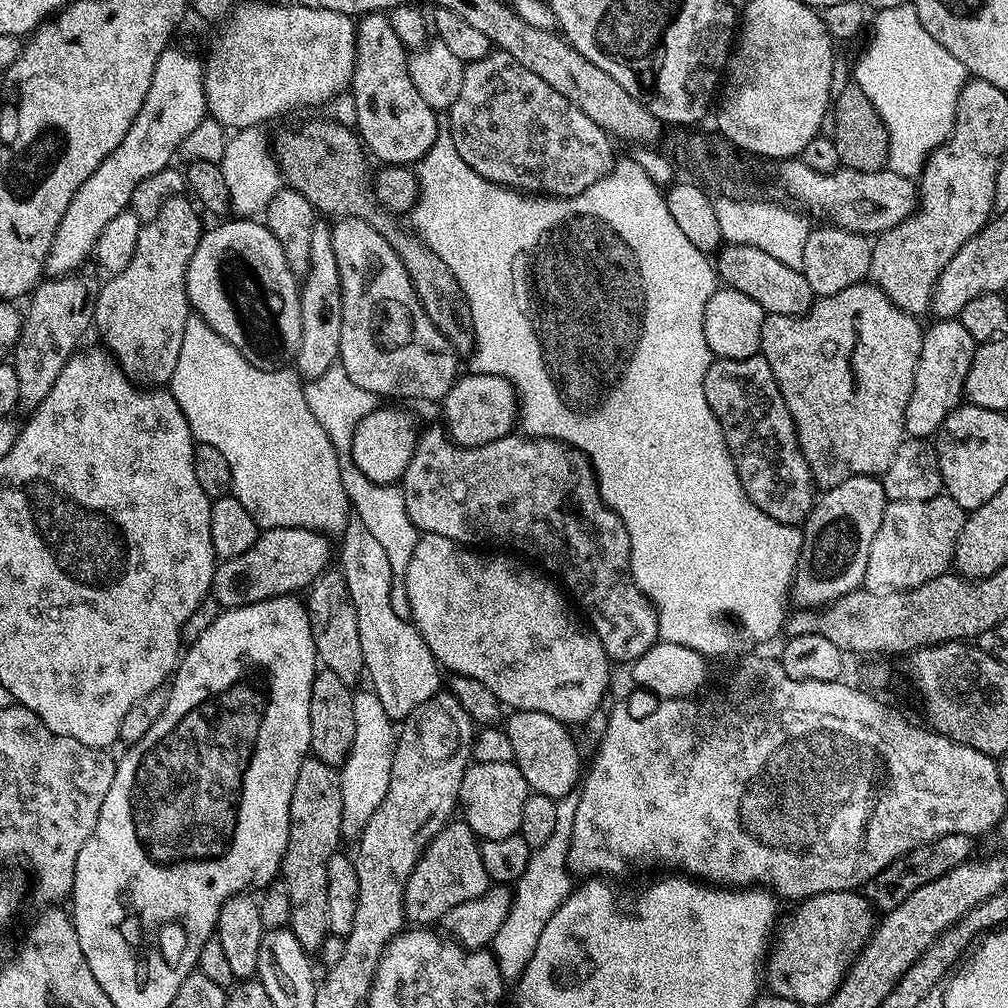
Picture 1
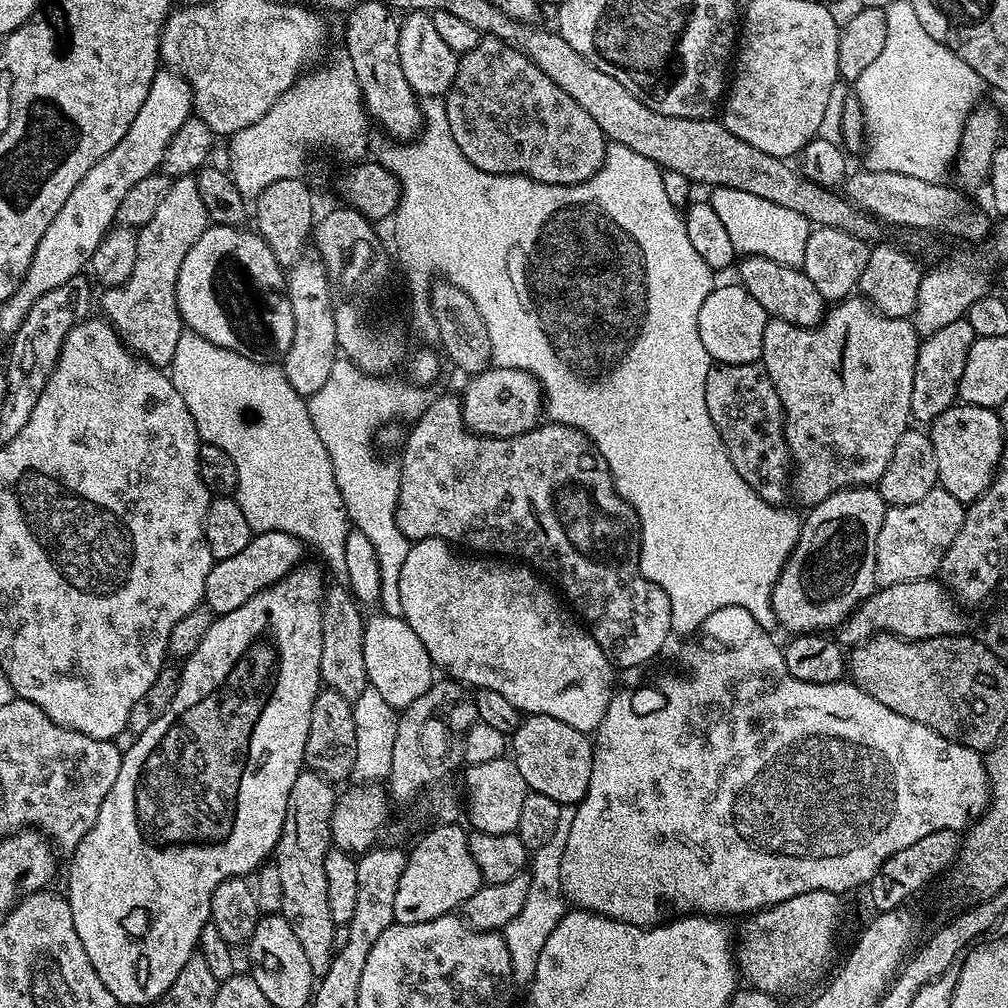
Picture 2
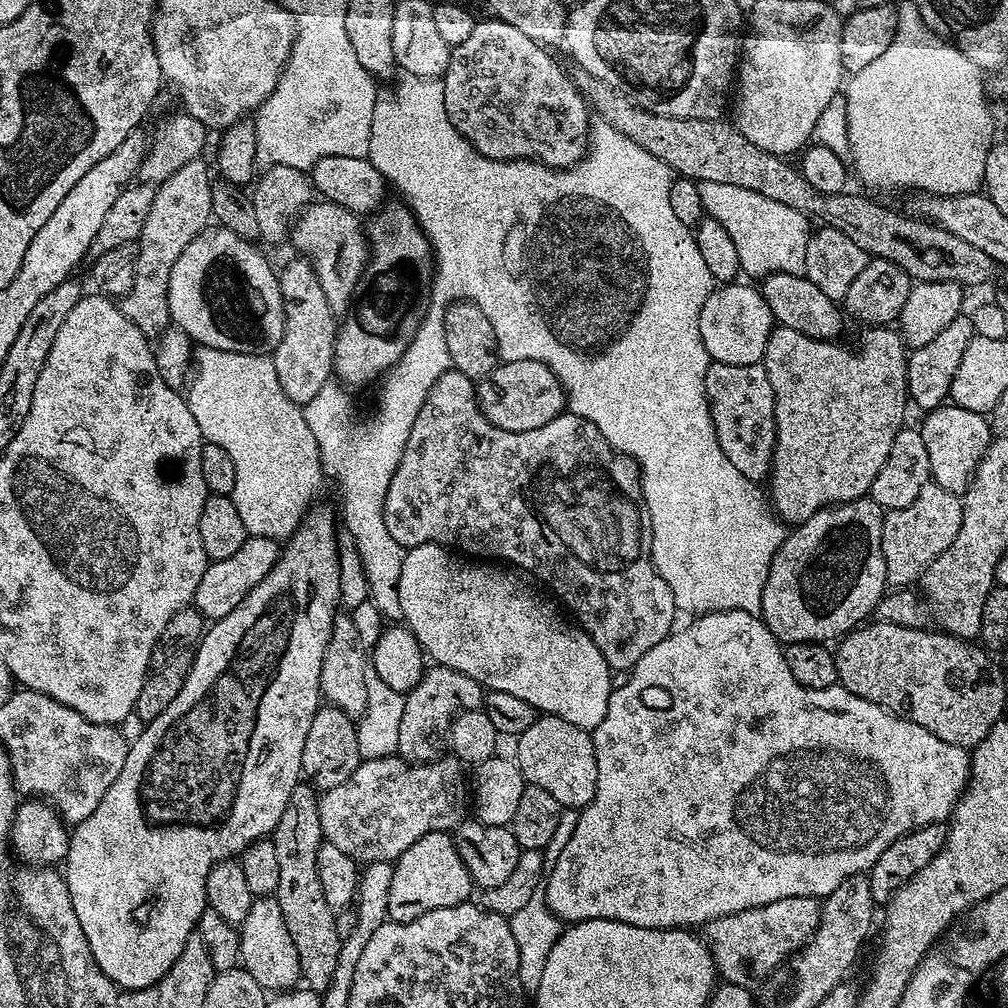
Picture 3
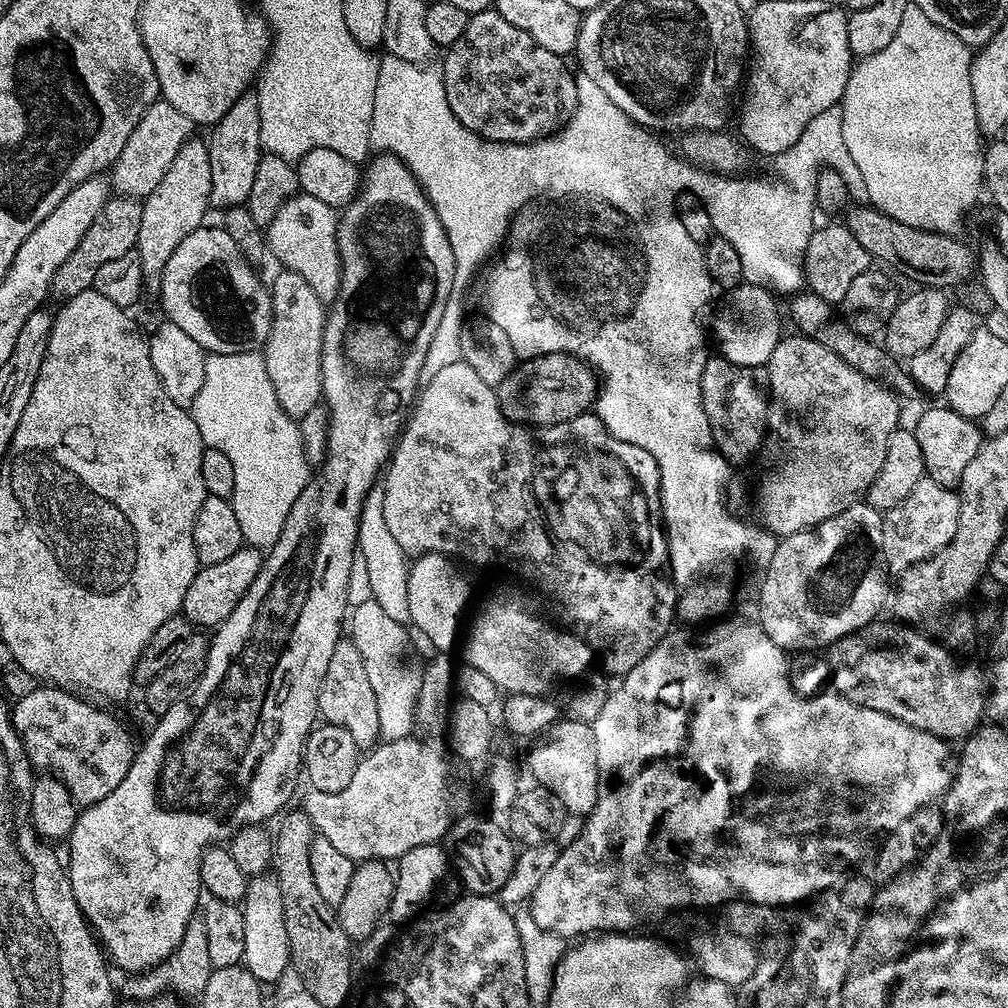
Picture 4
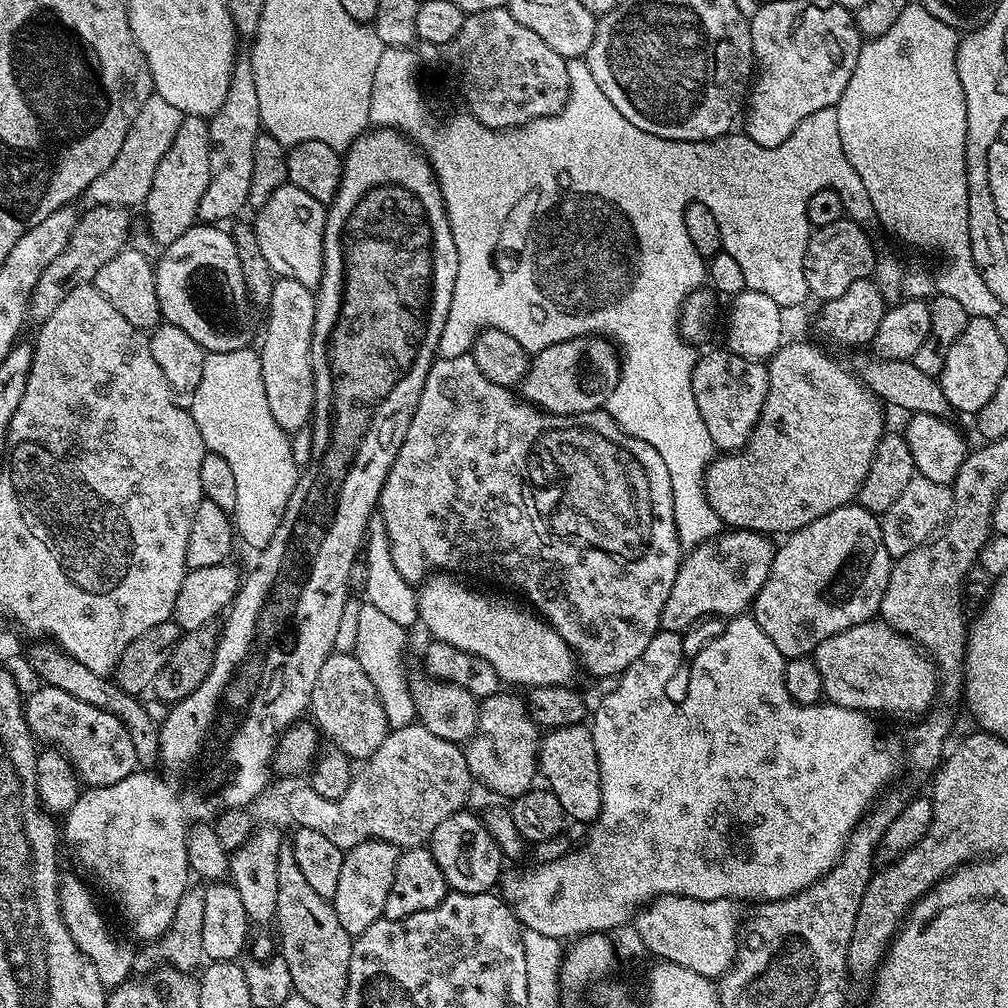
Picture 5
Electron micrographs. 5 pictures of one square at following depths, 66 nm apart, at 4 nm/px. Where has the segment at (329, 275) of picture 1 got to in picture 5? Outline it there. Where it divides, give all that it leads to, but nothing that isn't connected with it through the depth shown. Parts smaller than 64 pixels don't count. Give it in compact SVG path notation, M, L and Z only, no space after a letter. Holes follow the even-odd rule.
M281 276L276 279L266 307L268 321L264 324L264 341L258 345L260 365L262 366L262 386L266 386L266 404L274 422L282 426L286 433L297 432L300 428L309 427L314 410L314 370L312 369L312 335L314 334L314 310L316 309L315 291L294 278Z

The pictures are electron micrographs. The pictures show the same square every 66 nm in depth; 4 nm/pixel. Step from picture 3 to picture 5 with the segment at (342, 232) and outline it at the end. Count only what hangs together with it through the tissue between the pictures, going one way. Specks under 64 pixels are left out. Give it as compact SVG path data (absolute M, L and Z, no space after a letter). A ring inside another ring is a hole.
M287 183L274 190L270 198L255 213L252 224L257 235L259 249L269 262L270 270L277 276L294 278L302 286L313 290L322 282L322 258L324 257L324 231L328 209L318 198L310 198L306 190Z

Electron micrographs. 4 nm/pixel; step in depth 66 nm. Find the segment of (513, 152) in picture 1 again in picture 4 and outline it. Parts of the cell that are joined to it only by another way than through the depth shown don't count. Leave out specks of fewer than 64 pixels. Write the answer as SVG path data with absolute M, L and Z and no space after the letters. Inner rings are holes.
M495 10L471 13L462 38L447 45L445 52L448 53L442 71L446 102L450 102L454 118L482 138L503 144L525 144L527 140L560 131L578 106L576 76L564 65L565 57L540 46L530 34L506 22Z

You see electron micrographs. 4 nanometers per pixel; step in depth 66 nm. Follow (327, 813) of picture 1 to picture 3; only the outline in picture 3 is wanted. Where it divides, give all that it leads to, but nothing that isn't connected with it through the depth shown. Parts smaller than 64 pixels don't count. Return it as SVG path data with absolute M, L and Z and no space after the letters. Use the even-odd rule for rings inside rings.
M307 782L297 784L270 838L278 858L278 886L274 895L278 906L282 906L286 930L290 930L290 938L294 938L301 977L309 989L323 992L333 976L342 941L335 929L337 913L326 902L322 882L318 882L318 850L324 840L319 805L317 789Z

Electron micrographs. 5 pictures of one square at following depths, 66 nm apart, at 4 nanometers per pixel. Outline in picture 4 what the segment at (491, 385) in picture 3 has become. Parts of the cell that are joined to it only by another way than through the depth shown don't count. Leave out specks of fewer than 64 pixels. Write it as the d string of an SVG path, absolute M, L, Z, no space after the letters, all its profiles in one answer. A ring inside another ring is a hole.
M555 352L525 359L502 383L495 385L495 390L507 420L523 421L528 426L551 426L583 416L597 403L596 380L597 373L584 361L565 352Z

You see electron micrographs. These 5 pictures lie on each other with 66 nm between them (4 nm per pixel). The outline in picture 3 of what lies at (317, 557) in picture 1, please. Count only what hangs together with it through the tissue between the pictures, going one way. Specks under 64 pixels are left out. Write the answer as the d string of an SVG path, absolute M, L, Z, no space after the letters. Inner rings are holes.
M249 536L238 554L211 561L202 574L202 582L198 582L198 590L192 599L192 604L204 616L205 621L215 622L226 618L226 614L230 614L230 610L234 610L234 606L238 606L238 602L242 602L246 594L250 594L250 590L254 590L254 586L258 586L266 574L270 574L270 570L274 570L274 562L280 557L280 550L281 545L275 540Z

